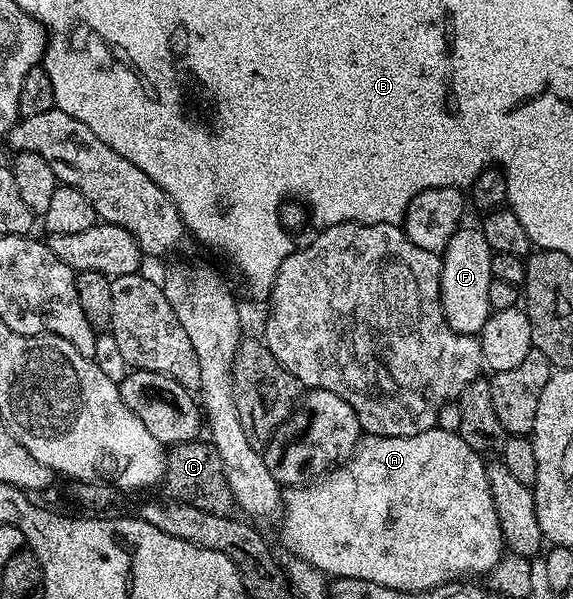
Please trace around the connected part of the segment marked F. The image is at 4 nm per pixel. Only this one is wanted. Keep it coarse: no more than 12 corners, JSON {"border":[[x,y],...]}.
{"border":[[461,226],[441,254],[440,303],[476,335],[492,312],[493,252]]}

